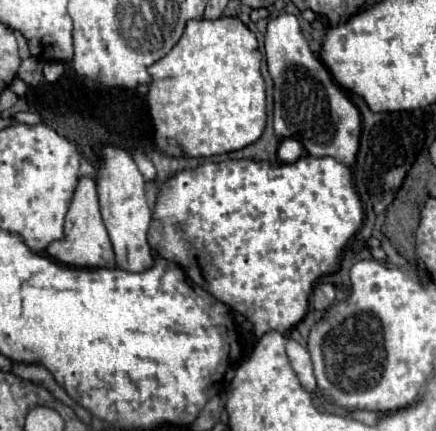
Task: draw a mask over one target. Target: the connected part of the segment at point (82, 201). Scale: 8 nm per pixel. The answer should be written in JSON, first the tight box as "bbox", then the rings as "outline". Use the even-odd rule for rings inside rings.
{"bbox":[46,177,116,267],"outline":[[[80,177],[78,187],[72,199],[72,205],[66,215],[66,225],[64,225],[66,237],[62,241],[54,241],[48,249],[46,255],[56,259],[58,263],[64,263],[68,267],[116,267],[114,261],[114,251],[112,243],[108,239],[106,227],[102,223],[102,213],[100,213],[100,203],[98,203],[98,187],[94,177]]]}

